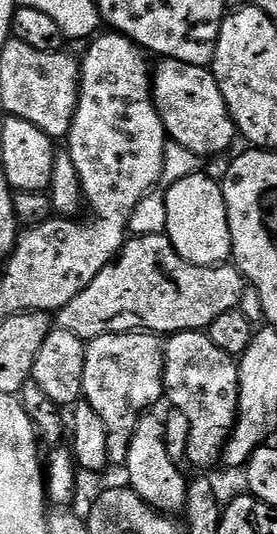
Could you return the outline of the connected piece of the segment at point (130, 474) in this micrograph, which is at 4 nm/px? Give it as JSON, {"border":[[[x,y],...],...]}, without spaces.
{"border":[[[147,414],[138,420],[136,430],[132,434],[132,442],[128,446],[128,454],[124,471],[130,481],[128,487],[149,508],[171,518],[185,513],[188,502],[188,476],[181,472],[179,461],[168,458],[168,446],[164,442],[164,420],[161,415]]]}

